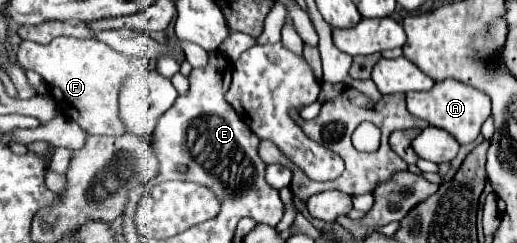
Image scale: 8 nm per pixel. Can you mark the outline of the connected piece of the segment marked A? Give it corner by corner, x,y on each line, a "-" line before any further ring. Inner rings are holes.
443,80
443,82
437,82
427,92
407,92
407,110
415,118
423,118
431,126
451,132
459,144
471,144
479,136
481,124
491,114
491,100
485,92
473,86
467,86
457,80

